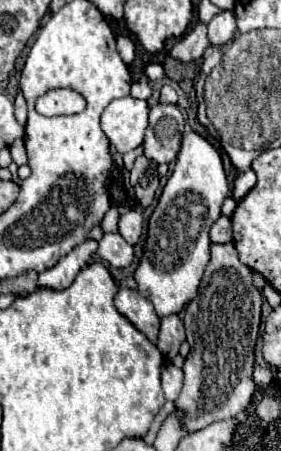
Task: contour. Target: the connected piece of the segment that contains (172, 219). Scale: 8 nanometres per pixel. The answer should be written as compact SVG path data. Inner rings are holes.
M187 132L173 174L149 218L143 256L133 274L139 292L153 302L159 318L181 312L195 298L201 274L209 262L209 230L221 216L221 204L227 192L229 184L219 152L197 132Z

